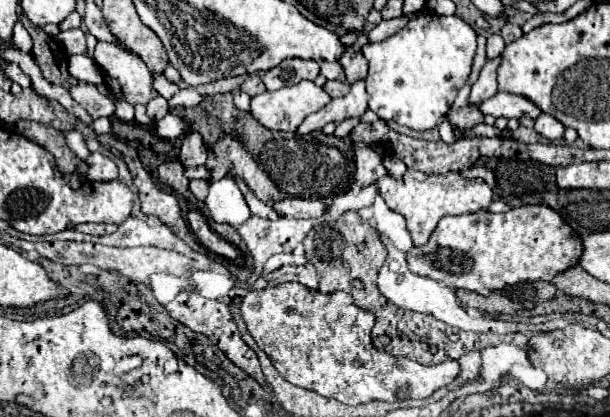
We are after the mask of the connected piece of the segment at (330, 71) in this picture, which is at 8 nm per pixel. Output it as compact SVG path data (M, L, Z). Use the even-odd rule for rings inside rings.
M321 62L321 74L327 80L345 80L345 70L341 68L339 62Z

